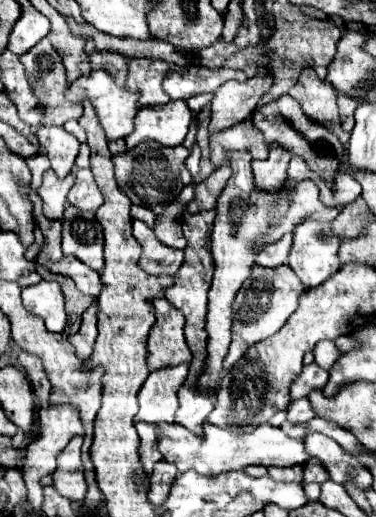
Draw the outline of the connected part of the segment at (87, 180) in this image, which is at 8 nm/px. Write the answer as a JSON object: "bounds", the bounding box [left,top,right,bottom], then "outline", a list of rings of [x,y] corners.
{"bounds":[69,170,103,212],"outline":[[[91,170],[75,172],[75,184],[69,192],[69,202],[79,210],[89,210],[89,212],[95,212],[103,204],[103,196],[93,180]]]}

